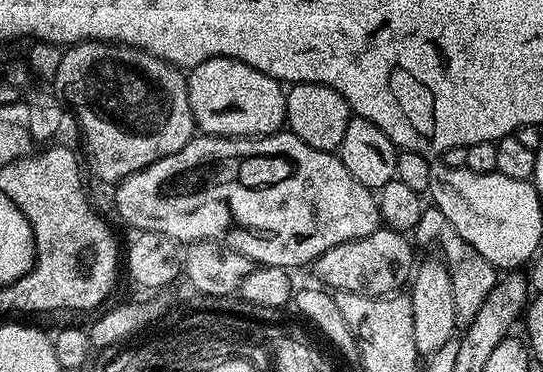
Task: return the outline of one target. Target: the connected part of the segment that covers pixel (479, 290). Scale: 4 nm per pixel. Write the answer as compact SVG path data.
M436 208L424 209L421 220L415 225L413 234L416 239L419 237L423 242L436 242L439 245L438 253L453 280L455 321L459 324L471 322L473 316L477 316L477 312L481 312L481 304L485 304L489 292L493 292L497 281L497 269L493 263L481 256L477 249L467 244L454 230L449 220Z

